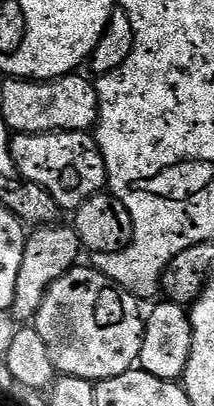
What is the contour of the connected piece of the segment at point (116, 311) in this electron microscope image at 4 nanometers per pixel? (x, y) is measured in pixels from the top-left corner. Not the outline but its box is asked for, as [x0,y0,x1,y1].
[35,266,145,381]

